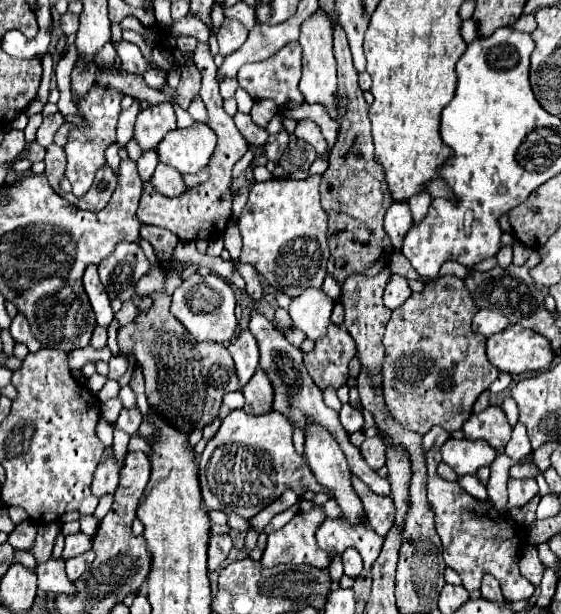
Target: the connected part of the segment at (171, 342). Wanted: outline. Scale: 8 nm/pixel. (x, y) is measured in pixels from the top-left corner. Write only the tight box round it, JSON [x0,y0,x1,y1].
[117,295,237,433]

